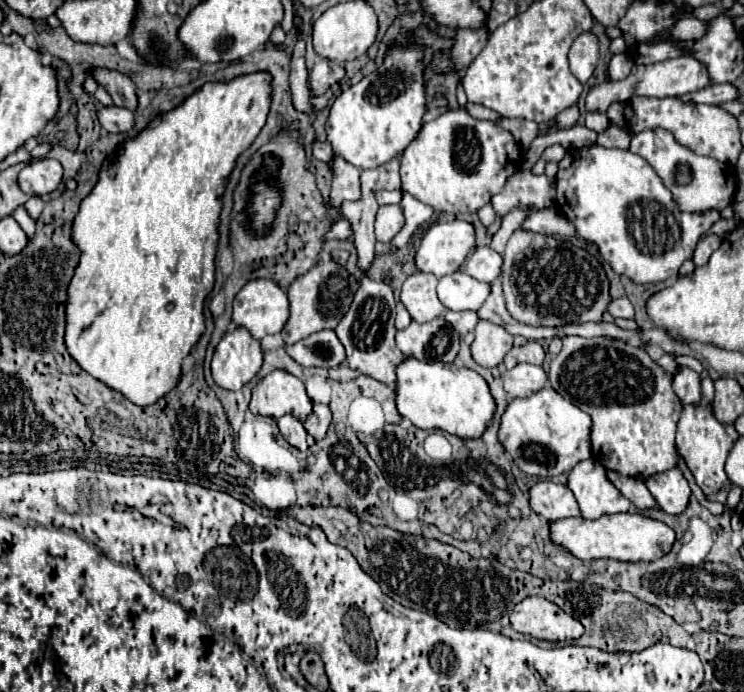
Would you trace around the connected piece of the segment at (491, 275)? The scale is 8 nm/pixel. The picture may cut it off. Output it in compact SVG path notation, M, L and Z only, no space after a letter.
M479 246L465 262L465 272L481 282L493 284L501 276L501 264L503 264L501 254L497 254L489 246Z

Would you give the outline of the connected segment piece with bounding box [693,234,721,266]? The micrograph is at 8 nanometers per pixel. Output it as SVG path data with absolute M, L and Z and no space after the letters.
M709 234L703 240L699 240L699 244L695 248L695 254L693 254L693 262L697 266L703 266L709 260L709 256L713 254L713 250L717 250L719 244L721 244L721 238L717 234Z

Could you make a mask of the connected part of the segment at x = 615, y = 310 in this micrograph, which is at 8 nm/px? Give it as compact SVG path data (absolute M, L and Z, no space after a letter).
M627 298L611 300L609 306L607 306L607 312L613 318L633 318L633 306L631 306L631 302Z

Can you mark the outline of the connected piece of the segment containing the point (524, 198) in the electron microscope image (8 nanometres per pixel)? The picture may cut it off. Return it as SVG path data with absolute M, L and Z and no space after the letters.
M519 170L513 178L509 178L503 192L491 198L491 206L497 216L505 216L515 208L551 208L555 196L555 182L545 174L535 176L529 170Z

